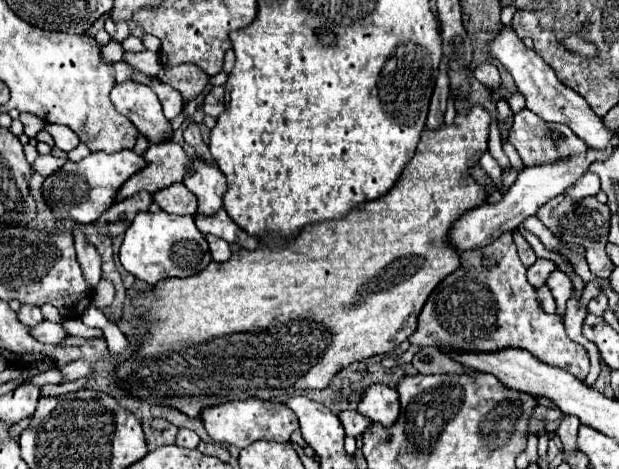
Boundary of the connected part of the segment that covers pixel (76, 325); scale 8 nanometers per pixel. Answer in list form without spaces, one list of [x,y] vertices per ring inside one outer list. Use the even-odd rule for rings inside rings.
[[[64,319],[62,327],[66,329],[68,335],[78,335],[78,337],[102,337],[100,329],[90,329],[86,327],[80,319]]]

